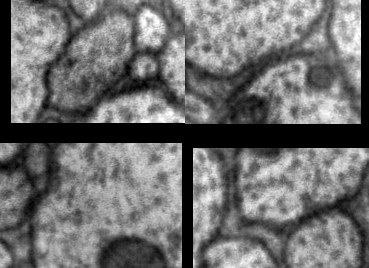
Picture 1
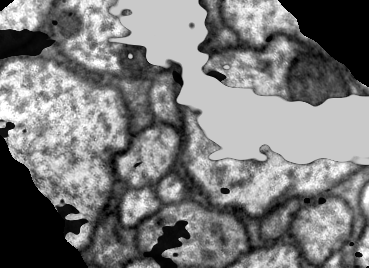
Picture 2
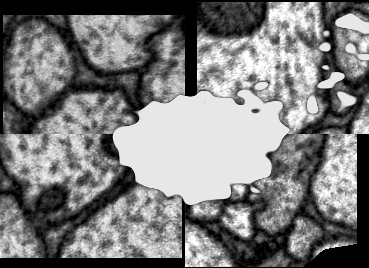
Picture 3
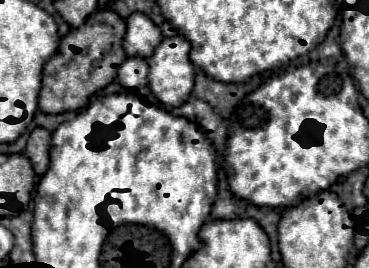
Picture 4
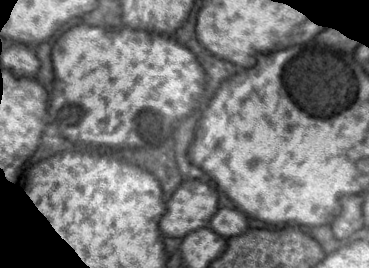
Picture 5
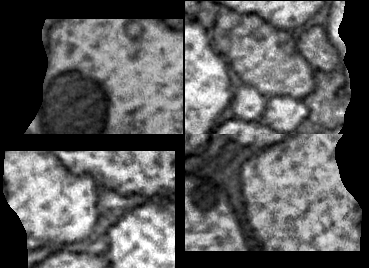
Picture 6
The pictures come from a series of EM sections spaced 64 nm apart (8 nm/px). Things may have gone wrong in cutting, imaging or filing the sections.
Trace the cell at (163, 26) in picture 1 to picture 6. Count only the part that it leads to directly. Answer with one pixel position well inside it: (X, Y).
(283, 115)

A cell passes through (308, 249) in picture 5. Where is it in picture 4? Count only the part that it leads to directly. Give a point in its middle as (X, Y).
(88, 61)

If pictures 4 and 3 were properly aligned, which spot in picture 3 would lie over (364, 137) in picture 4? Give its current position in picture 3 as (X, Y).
(9, 155)

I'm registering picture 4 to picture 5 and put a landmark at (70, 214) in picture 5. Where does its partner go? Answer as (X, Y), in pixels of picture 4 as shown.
(274, 1)

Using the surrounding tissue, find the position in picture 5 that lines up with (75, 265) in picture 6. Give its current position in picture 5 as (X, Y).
(177, 9)

